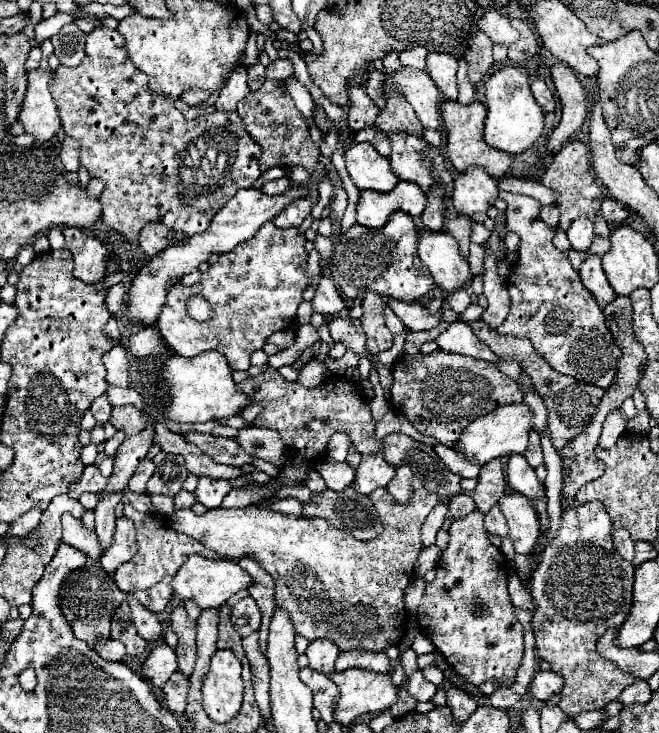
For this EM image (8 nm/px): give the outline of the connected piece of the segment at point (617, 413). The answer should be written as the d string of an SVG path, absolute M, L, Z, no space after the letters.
M616 408L612 414L608 414L606 422L604 422L604 428L602 428L602 436L600 436L600 442L598 446L600 448L610 448L616 444L616 440L626 432L626 418L622 414L622 408Z

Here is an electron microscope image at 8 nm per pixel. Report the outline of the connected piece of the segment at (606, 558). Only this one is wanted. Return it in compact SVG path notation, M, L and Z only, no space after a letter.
M590 502L580 508L562 512L562 526L558 530L558 536L542 552L538 568L532 572L526 586L538 604L534 618L538 658L550 662L552 670L564 676L564 688L560 692L558 706L570 716L604 708L612 700L618 700L620 692L634 682L632 674L616 668L616 664L604 660L596 652L598 638L604 636L608 628L622 626L624 620L628 618L632 608L632 584L634 584L634 566L626 562L612 546L612 522L604 510L604 504Z

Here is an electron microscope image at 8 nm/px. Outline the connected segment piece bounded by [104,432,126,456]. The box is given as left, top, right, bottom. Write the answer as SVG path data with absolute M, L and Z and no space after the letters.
M116 432L112 438L108 438L106 442L104 442L104 446L106 446L106 456L114 456L114 452L120 448L120 444L124 442L126 438L126 434L124 432Z

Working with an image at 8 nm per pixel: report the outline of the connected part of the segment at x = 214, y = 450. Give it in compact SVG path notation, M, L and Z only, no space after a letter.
M184 430L182 432L188 442L196 444L206 456L210 456L218 464L228 464L228 466L246 466L254 464L254 456L246 454L234 438L218 438L212 434L202 434L196 430Z

